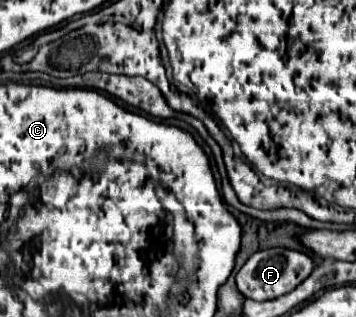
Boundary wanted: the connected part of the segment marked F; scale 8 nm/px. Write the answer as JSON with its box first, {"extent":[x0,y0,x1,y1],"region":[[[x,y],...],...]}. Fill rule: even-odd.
{"extent":[235,247,313,301],"region":[[[275,247],[275,249],[257,251],[255,255],[251,255],[247,259],[247,263],[235,275],[235,283],[237,283],[239,293],[245,299],[269,301],[269,299],[277,299],[277,297],[293,291],[311,271],[313,271],[313,259],[309,255],[305,255],[301,251],[293,251],[293,249]]]}

